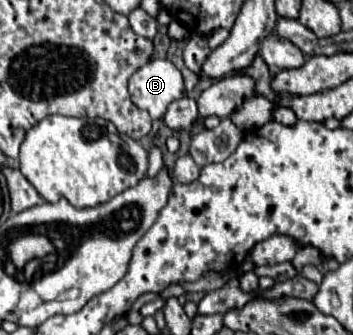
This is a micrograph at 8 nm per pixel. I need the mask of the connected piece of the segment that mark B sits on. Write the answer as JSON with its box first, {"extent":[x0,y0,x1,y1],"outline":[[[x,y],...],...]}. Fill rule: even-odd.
{"extent":[130,59,184,119],"outline":[[[150,59],[144,67],[140,67],[132,79],[130,79],[130,97],[132,103],[144,111],[150,113],[152,119],[162,119],[168,105],[180,97],[184,97],[184,83],[182,83],[182,73],[170,63],[168,59]]]}

